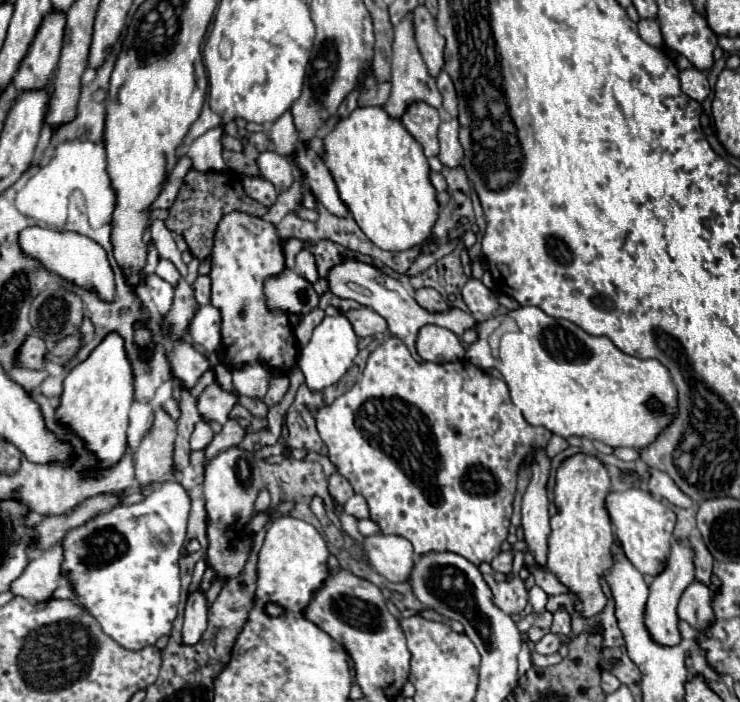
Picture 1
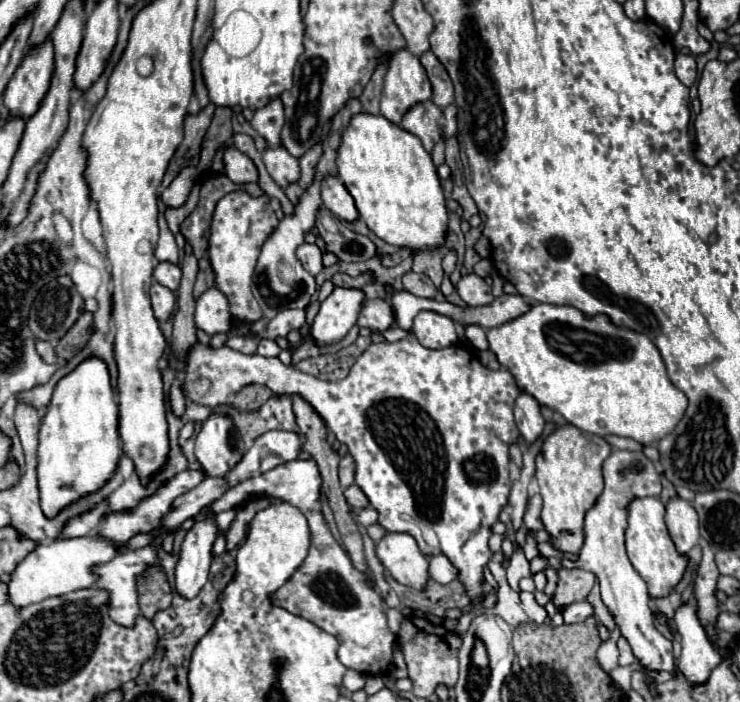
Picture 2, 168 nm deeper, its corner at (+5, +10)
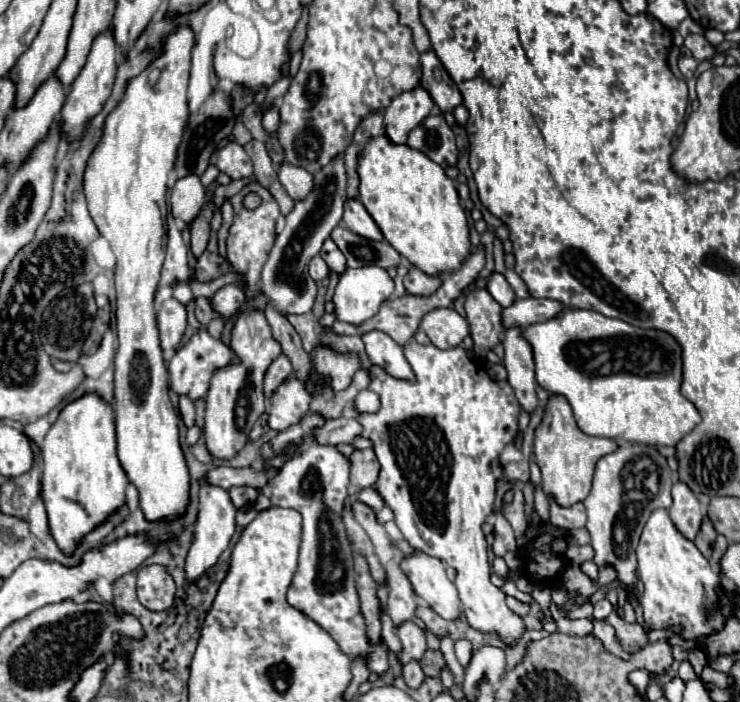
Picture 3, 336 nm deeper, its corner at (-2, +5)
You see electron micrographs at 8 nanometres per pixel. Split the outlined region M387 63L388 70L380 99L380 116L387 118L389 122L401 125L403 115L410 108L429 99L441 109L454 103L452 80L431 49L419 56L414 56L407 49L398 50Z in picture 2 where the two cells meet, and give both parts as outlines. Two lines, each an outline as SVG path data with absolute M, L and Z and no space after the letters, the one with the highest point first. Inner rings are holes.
M398 50L387 63L388 70L380 99L380 116L387 118L393 124L401 125L403 115L410 108L431 99L432 86L418 56L414 56L409 50Z
M427 50L418 56L432 86L431 101L439 108L445 109L454 103L454 87L443 64L435 57L433 51Z

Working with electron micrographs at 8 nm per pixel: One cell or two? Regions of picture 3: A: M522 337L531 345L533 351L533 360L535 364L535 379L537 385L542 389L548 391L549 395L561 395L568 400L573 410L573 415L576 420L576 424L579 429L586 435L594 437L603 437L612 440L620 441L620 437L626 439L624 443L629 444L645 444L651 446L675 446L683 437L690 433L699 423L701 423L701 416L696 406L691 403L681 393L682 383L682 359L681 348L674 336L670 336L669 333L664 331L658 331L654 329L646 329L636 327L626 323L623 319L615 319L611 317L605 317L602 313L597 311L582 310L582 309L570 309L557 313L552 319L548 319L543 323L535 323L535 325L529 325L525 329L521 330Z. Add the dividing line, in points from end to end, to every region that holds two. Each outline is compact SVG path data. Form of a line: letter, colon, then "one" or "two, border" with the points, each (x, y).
A: one

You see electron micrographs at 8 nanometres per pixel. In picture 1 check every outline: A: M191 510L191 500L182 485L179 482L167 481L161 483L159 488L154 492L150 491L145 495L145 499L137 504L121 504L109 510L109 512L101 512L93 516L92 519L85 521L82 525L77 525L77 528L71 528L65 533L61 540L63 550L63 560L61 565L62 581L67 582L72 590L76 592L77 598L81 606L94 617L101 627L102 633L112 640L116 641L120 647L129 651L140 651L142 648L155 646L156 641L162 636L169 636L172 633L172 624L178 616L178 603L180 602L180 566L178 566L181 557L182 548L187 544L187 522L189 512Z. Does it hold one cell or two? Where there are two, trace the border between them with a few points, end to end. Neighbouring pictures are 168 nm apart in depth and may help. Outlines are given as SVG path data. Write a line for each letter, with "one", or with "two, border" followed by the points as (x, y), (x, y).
A: one

